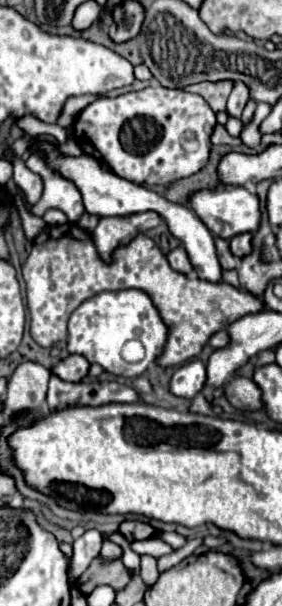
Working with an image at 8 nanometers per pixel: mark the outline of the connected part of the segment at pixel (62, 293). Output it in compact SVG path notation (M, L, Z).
M75 223L57 227L45 227L33 241L33 249L23 265L23 279L27 285L27 307L31 315L31 337L41 347L51 347L57 341L67 339L67 321L71 313L89 297L101 291L141 289L157 307L165 325L169 325L169 337L157 365L173 367L201 353L207 339L221 327L237 321L247 313L265 309L263 301L249 291L235 289L227 283L211 283L201 279L189 279L169 267L161 249L145 235L137 235L127 247L121 247L113 255L113 263L103 263L93 239L87 231Z

